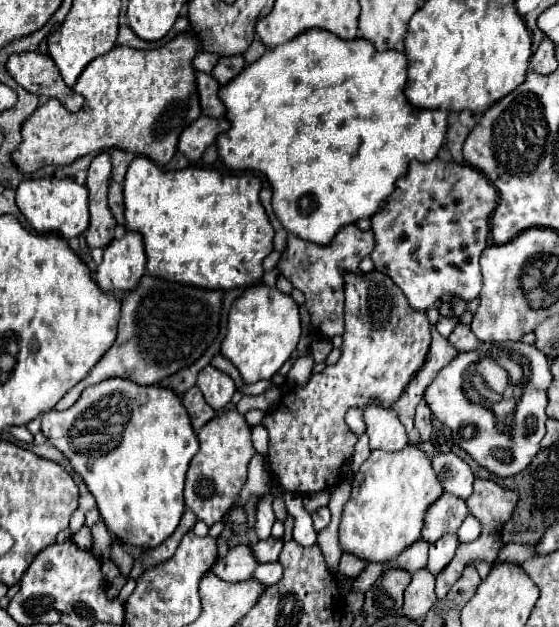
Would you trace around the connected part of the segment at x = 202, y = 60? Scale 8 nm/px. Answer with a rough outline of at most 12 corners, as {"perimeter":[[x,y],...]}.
{"perimeter":[[197,53],[193,67],[211,73],[219,57],[215,53]]}

